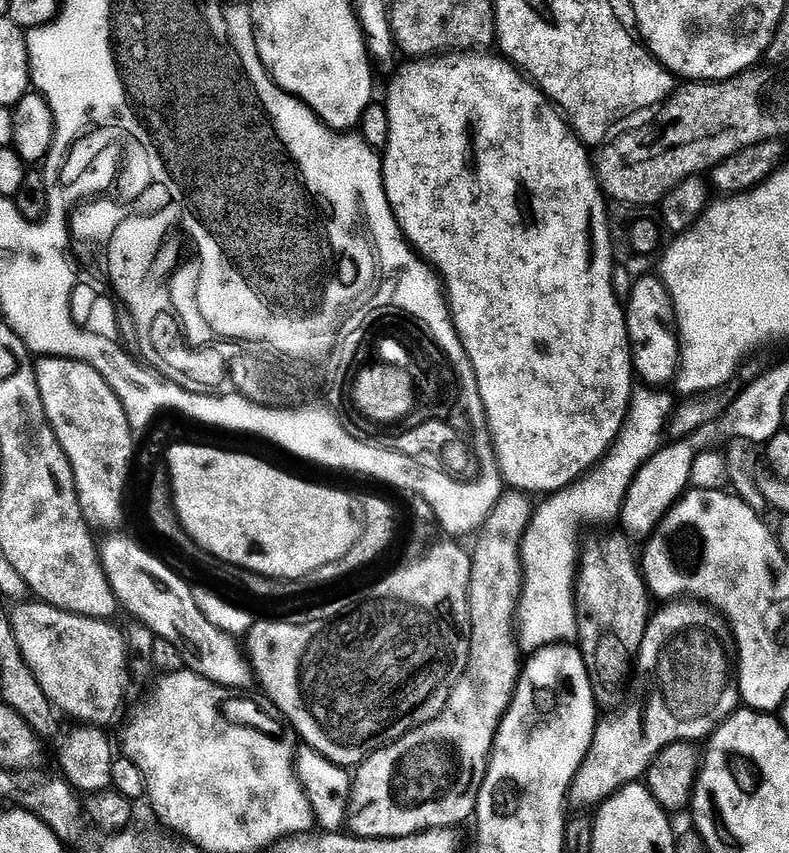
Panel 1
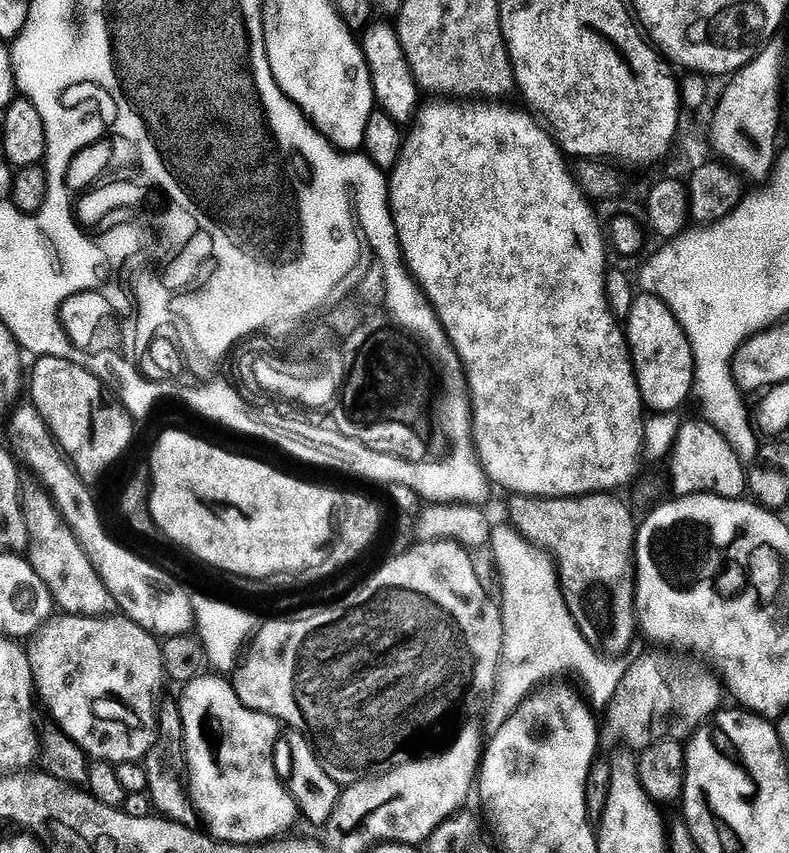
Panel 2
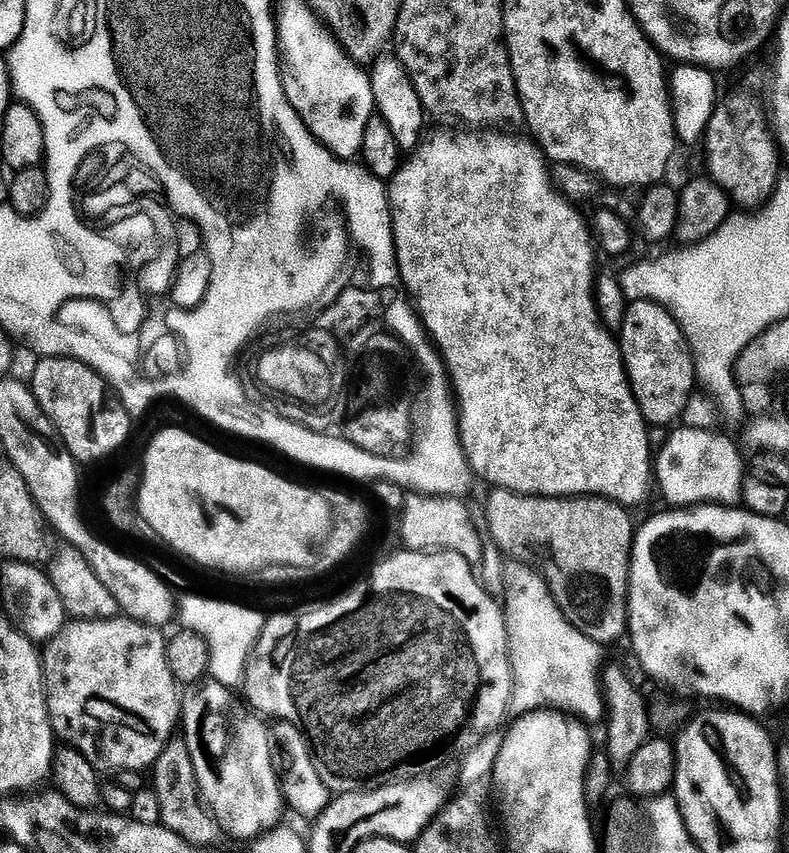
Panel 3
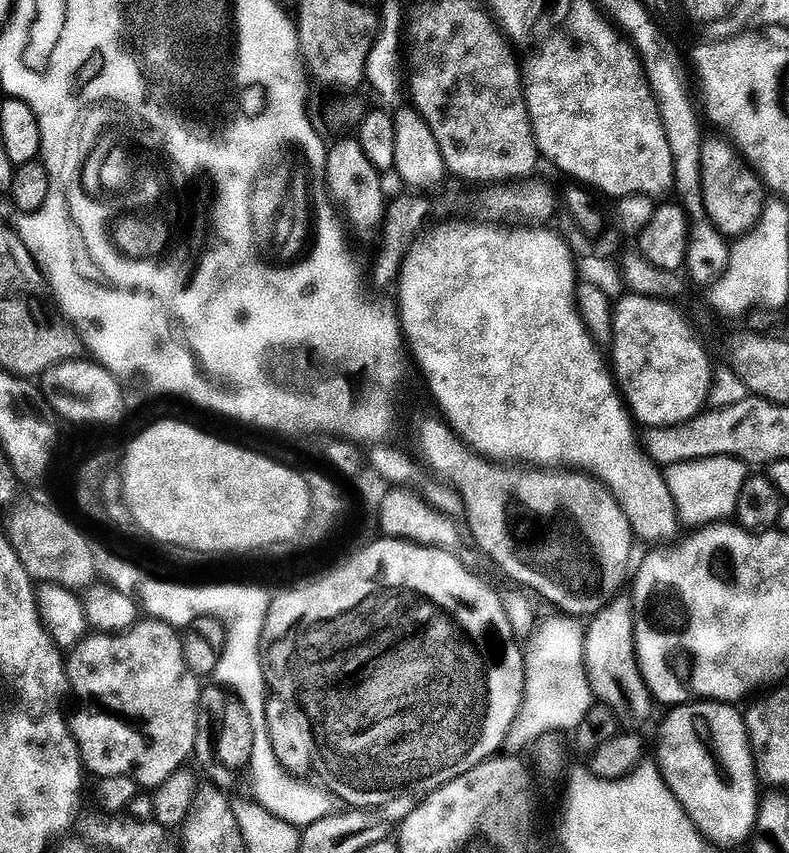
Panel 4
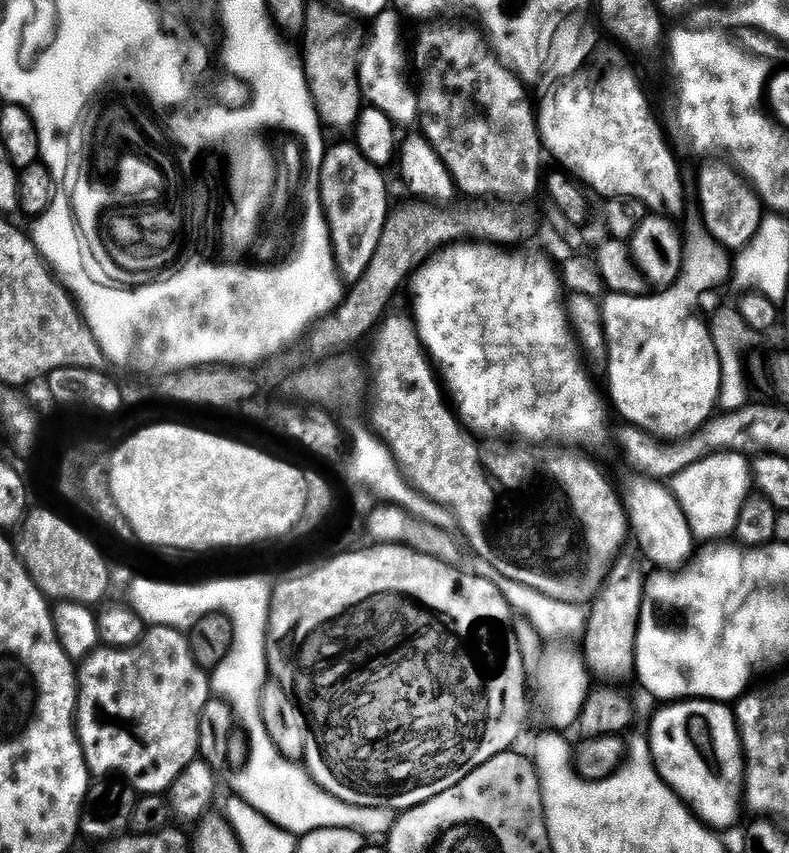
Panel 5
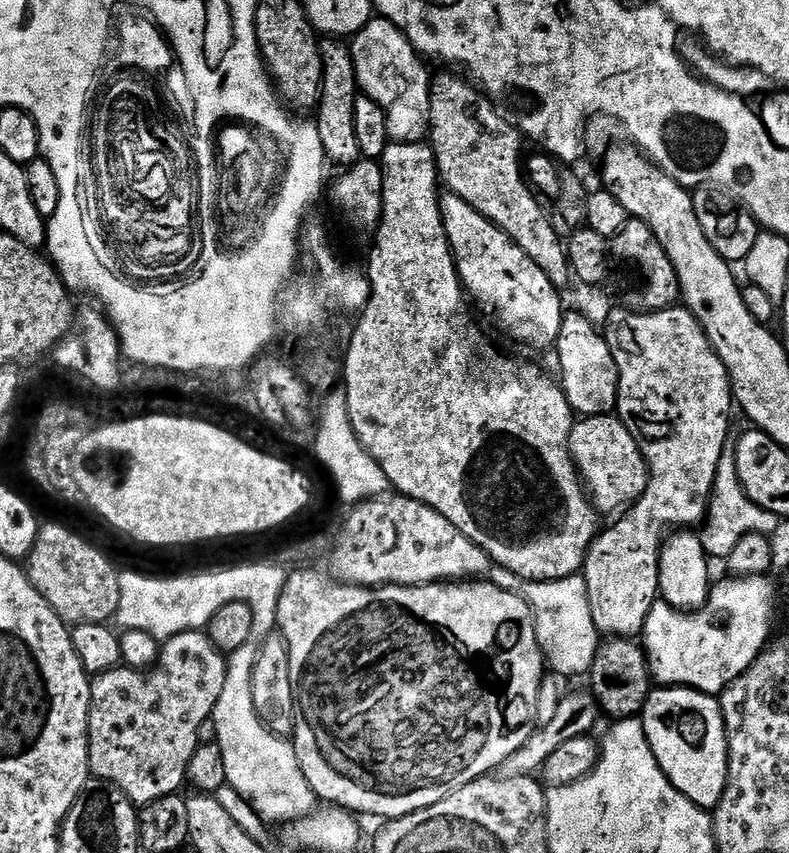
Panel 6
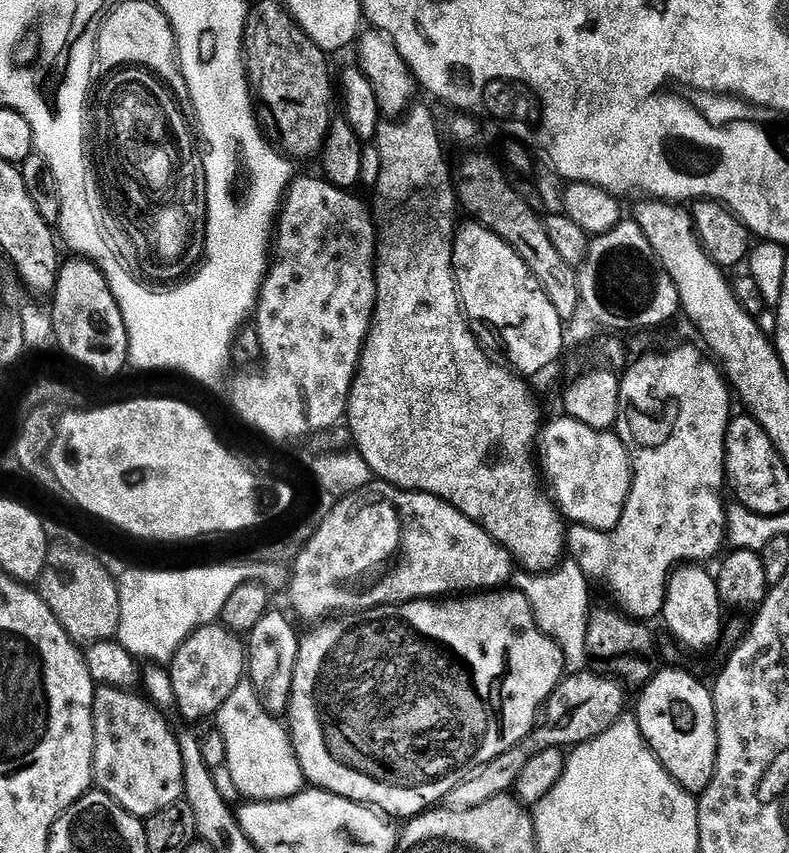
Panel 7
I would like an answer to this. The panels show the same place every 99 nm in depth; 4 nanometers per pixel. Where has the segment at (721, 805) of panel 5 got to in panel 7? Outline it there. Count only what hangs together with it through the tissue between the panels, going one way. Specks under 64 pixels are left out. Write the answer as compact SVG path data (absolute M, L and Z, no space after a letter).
M664 668L639 689L640 701L634 715L644 735L644 741L660 760L661 766L686 791L699 794L704 791L716 765L716 715L712 689L699 684L680 668Z

